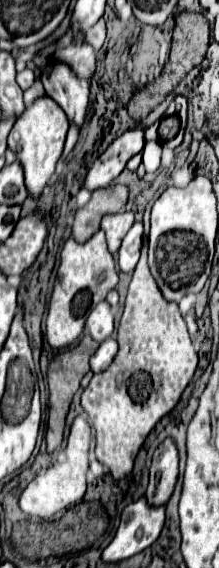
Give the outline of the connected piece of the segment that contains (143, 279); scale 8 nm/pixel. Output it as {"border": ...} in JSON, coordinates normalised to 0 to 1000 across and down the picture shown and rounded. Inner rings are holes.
{"border":[[[662,424],[543,569],[543,621],[470,657],[425,660],[416,674],[370,695],[370,717],[397,724],[406,741],[434,752],[434,801],[525,843],[571,843],[607,829],[607,812],[662,769],[689,762],[717,741],[817,710],[826,692],[881,667],[909,636],[808,533],[735,523],[735,512],[680,481],[671,445]]]}

